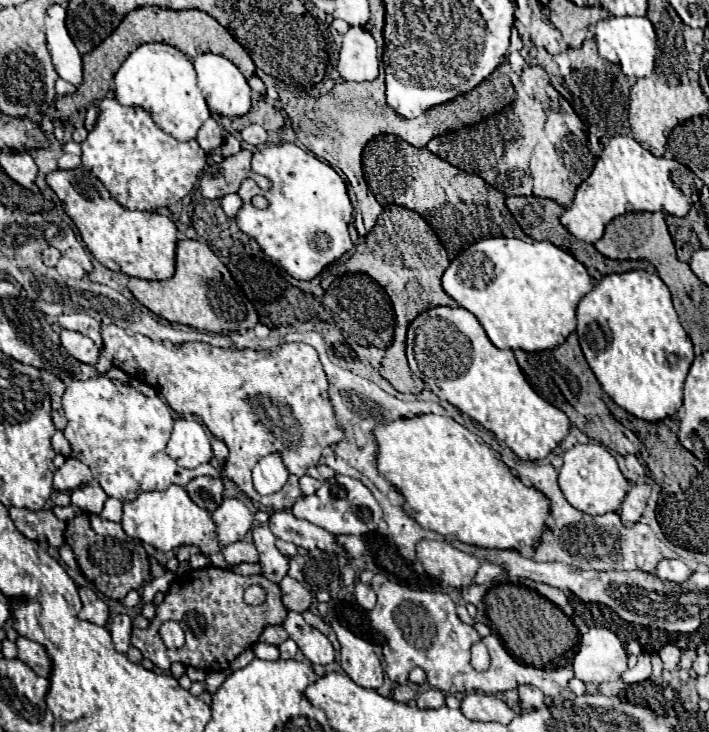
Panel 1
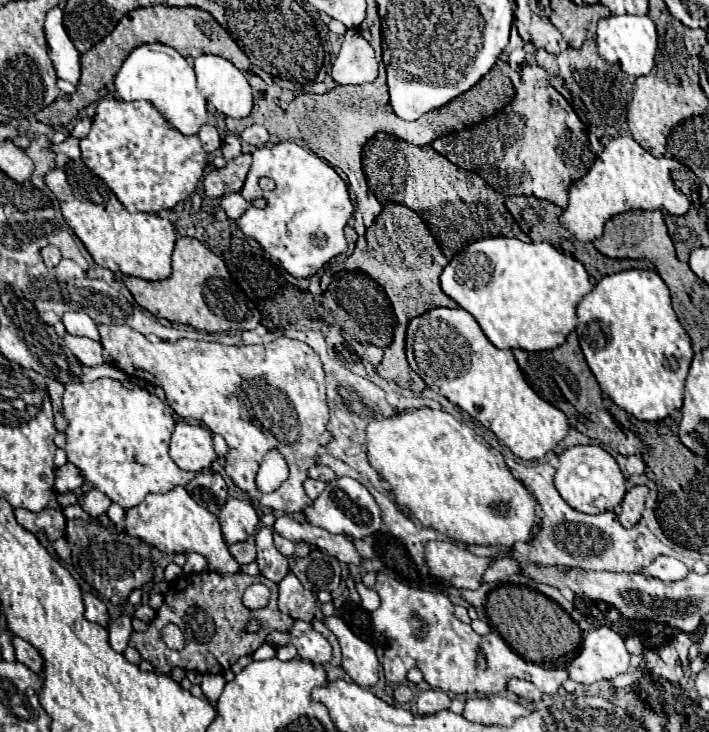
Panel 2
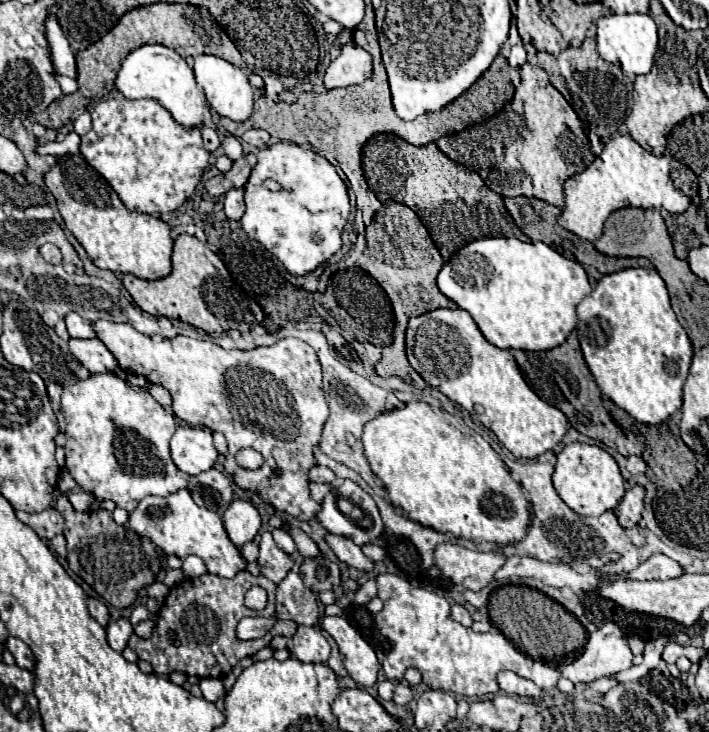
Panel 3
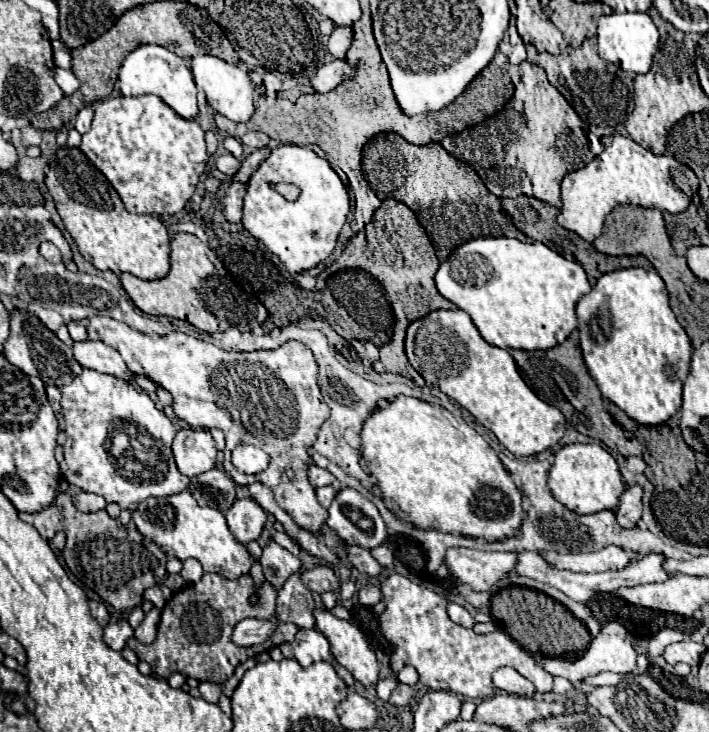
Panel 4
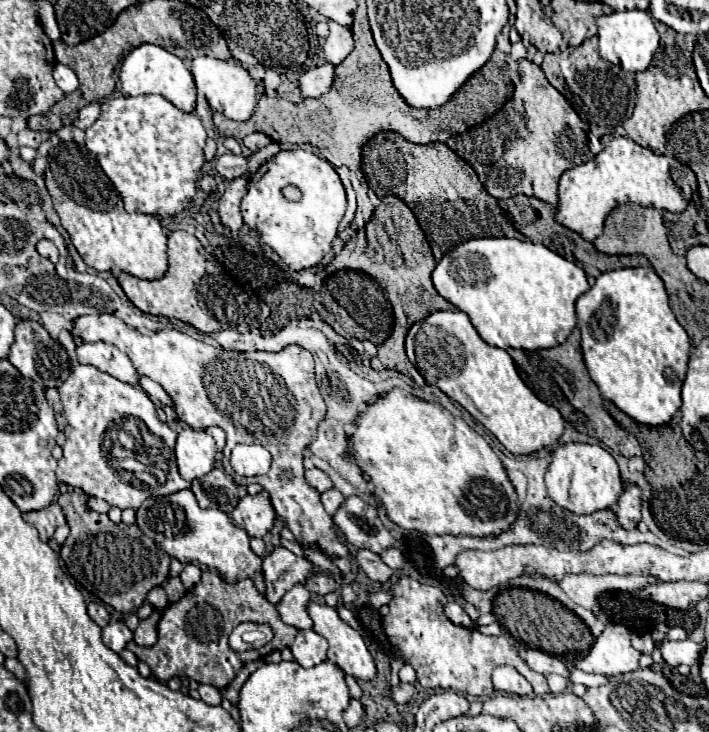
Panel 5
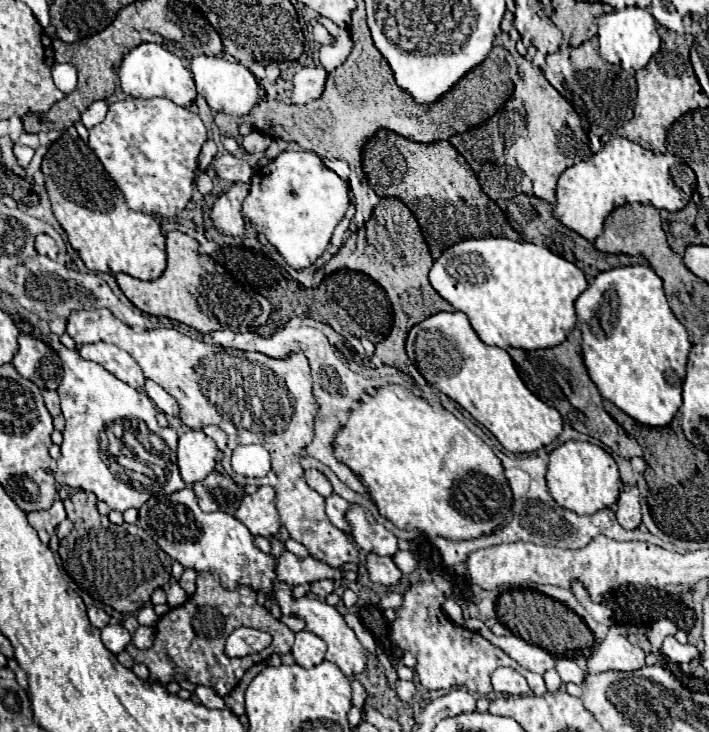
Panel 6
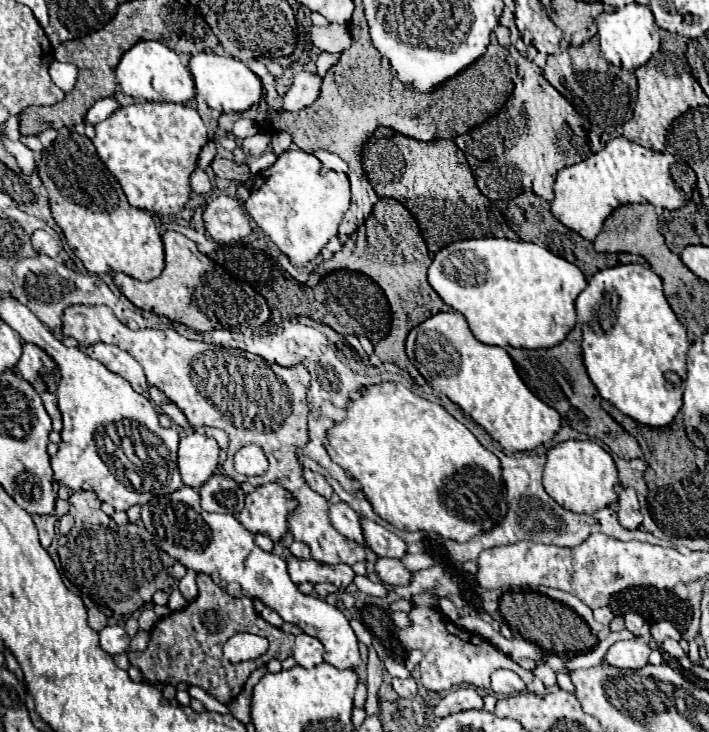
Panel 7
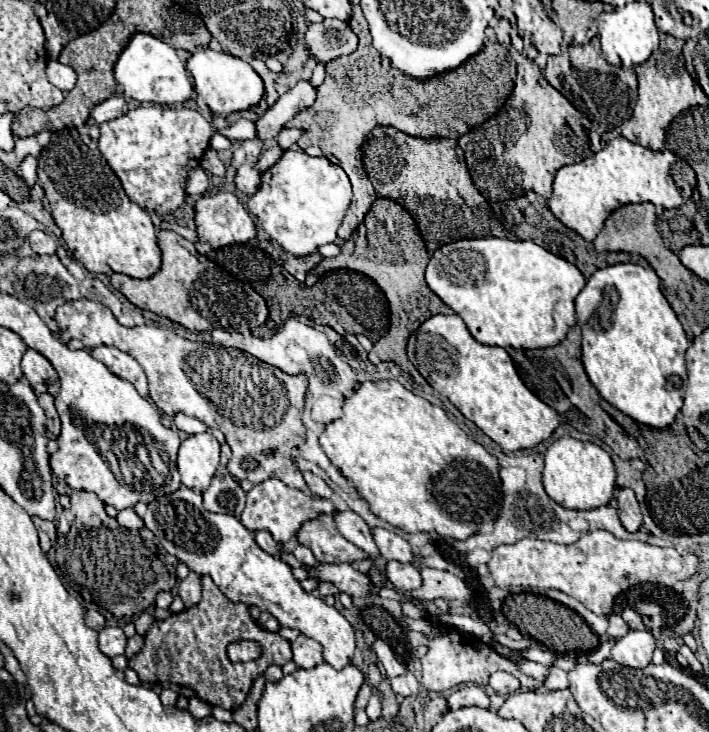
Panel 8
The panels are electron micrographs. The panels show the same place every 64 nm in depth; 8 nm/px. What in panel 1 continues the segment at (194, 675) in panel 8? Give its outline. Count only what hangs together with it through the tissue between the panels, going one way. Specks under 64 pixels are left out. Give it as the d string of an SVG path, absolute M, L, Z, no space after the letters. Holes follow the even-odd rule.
M208 566L202 570L188 570L174 578L164 602L158 606L150 628L132 630L132 646L136 646L144 658L152 660L154 666L168 672L172 662L182 662L184 666L200 668L204 672L226 672L230 662L246 648L254 646L268 624L282 624L286 618L286 608L280 600L278 584L270 582L262 574L258 576L242 576L232 570L222 570L216 566ZM252 584L258 584L266 590L266 600L258 606L248 606L244 602L244 590ZM166 620L176 620L184 634L186 644L178 650L168 650L158 634L158 628Z

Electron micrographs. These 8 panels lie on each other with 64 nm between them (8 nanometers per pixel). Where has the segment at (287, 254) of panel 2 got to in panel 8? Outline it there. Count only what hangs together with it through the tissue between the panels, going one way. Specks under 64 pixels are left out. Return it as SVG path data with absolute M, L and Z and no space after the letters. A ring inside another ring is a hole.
M286 150L282 158L262 174L260 188L248 200L248 212L256 218L256 224L260 224L260 228L266 230L270 238L276 240L288 254L304 258L314 254L320 246L336 240L336 230L350 206L350 200L352 200L350 180L340 166L332 166L326 158L312 158L302 150L298 152Z

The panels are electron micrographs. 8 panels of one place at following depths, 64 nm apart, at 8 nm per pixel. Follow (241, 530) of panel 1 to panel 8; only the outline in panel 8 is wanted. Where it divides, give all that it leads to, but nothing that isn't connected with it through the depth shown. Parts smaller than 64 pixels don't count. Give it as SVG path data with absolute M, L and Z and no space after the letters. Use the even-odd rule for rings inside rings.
M270 478L262 484L256 484L248 496L246 496L246 508L240 516L240 522L256 532L256 530L268 530L276 542L284 544L288 542L292 536L296 536L298 528L306 522L306 520L312 520L316 518L320 512L324 514L334 514L336 508L330 500L324 500L324 498L318 498L318 496L308 496L300 490L294 490L294 488L288 488L284 482L276 480L276 478Z

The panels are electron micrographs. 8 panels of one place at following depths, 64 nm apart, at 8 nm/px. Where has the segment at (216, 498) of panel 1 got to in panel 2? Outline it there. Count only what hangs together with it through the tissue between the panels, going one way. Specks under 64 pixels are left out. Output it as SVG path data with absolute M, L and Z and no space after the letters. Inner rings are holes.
M208 472L208 474L198 474L188 486L188 494L204 508L208 508L212 514L218 514L220 508L226 502L226 482L220 474Z

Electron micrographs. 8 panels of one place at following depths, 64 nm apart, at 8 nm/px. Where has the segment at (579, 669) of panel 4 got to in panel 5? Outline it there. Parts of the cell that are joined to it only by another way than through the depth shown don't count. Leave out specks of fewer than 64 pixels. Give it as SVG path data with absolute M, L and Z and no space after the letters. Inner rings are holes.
M608 624L594 640L590 652L574 666L594 674L626 674L638 670L640 652L630 644L630 632L622 624ZM520 644L518 648L520 648L520 656L526 660L526 664L532 670L536 670L536 672L540 672L544 676L560 674L564 678L570 678L570 666L564 664L562 660L558 660L556 656L550 656L550 654L540 652L540 650L532 650L532 648L524 646L524 644Z

